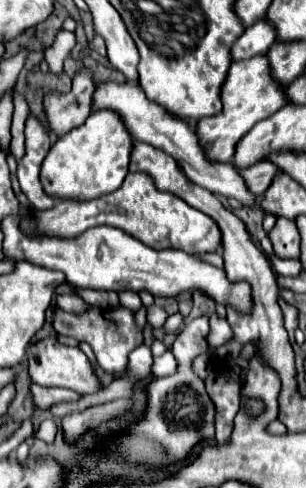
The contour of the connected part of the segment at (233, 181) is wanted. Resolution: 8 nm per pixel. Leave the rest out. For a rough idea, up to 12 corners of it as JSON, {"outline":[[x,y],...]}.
{"outline":[[96,83],[92,111],[172,155],[192,183],[256,203],[232,163],[208,163],[188,123],[136,83]]}

